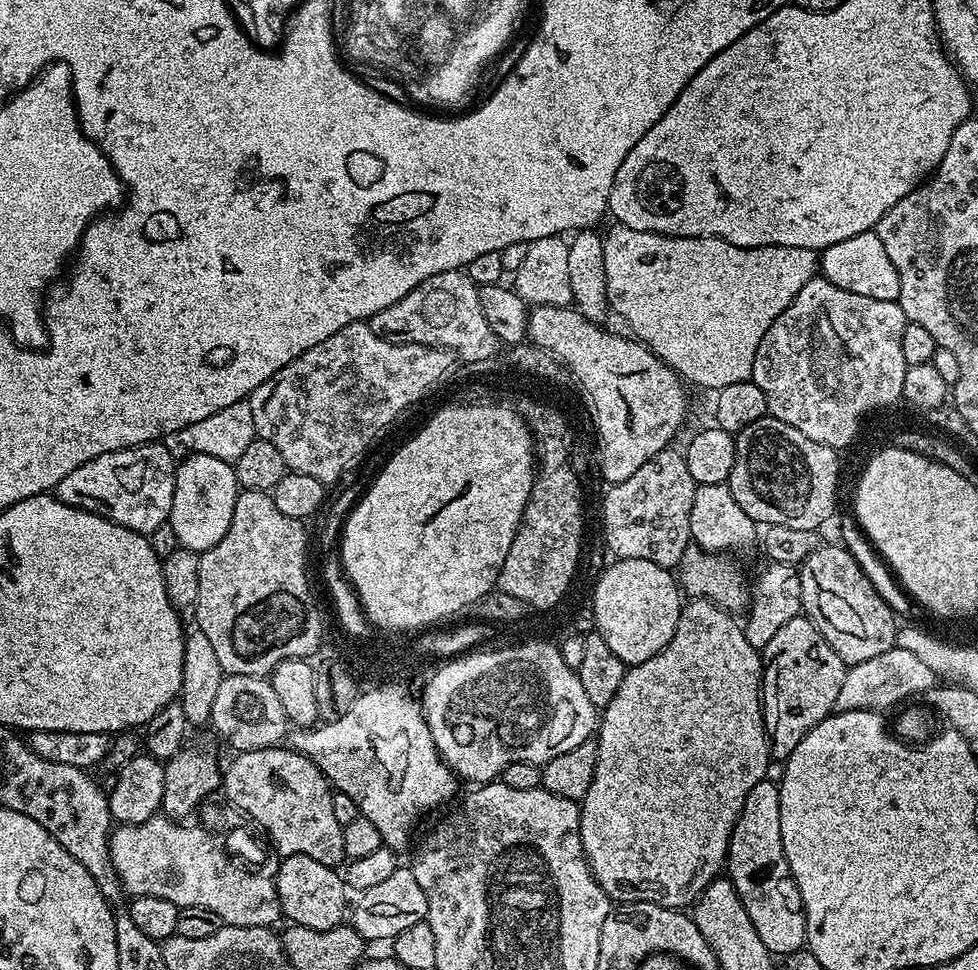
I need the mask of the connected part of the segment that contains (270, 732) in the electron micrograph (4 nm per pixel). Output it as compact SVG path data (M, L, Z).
M225 675L222 686L218 686L218 694L214 698L212 707L211 727L216 727L216 732L229 744L233 753L275 748L280 740L289 735L290 725L286 718L286 710L282 710L282 702L278 702L278 694L274 694L274 686L267 679L258 676L230 676Z

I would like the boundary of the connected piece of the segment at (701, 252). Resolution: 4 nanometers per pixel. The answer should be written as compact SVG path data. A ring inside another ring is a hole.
M613 223L612 229L603 237L605 248L606 280L608 282L608 303L613 313L620 315L632 327L631 335L640 343L648 345L654 355L660 357L669 368L676 371L689 385L719 390L722 386L731 386L733 382L752 379L754 354L762 342L764 332L770 330L774 318L794 302L798 290L806 286L818 272L818 252L814 248L798 246L762 246L761 248L739 248L722 238L713 236L664 236L660 232L639 232L625 224Z

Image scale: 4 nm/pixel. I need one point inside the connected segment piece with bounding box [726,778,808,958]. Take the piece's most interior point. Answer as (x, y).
(756, 865)

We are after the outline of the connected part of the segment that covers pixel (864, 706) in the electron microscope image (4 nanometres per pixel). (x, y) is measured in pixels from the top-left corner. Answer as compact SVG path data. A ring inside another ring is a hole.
M894 647L886 654L878 654L867 662L858 662L848 668L846 678L842 678L842 690L838 694L836 712L874 712L892 708L899 700L911 701L911 696L920 696L923 692L931 693L937 687L938 677L930 666L921 662L910 650Z

